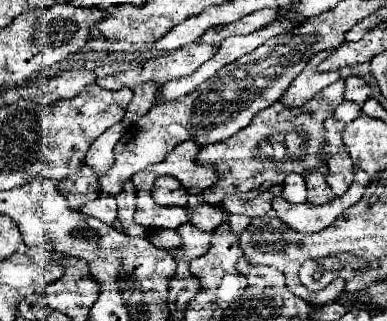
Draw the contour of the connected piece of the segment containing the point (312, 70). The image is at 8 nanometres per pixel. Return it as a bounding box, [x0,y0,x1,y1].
[280,51,340,107]

